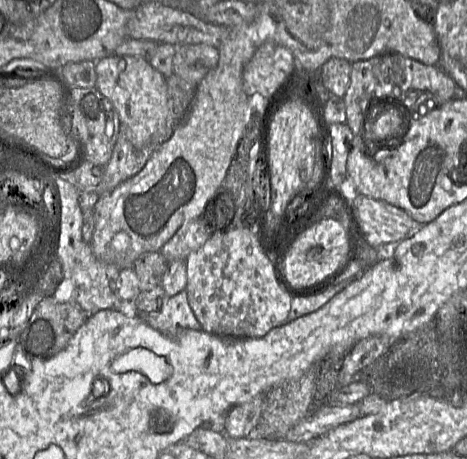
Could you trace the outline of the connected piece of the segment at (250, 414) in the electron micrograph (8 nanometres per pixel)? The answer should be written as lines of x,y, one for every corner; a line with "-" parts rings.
264,394
234,406
226,414
224,433
231,438
261,438
256,436
256,428
263,412

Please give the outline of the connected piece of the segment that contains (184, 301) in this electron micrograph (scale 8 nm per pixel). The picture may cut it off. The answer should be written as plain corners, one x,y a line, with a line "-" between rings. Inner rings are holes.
186,291
168,297
162,308
157,312
141,313
134,301
121,301
119,310
127,317
144,320
153,329
168,338
175,338
183,330
202,330
188,302

